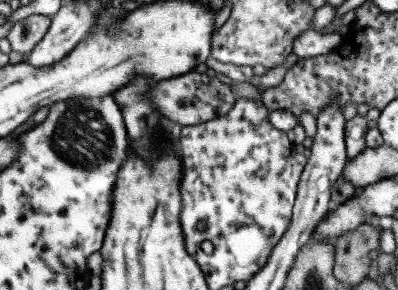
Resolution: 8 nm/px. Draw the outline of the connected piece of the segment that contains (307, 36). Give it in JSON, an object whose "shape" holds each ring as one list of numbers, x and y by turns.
{"shape":[[314,29,304,30,292,42,292,51,298,57,312,58,332,53,340,44,342,44,342,36,338,32,324,34]]}

